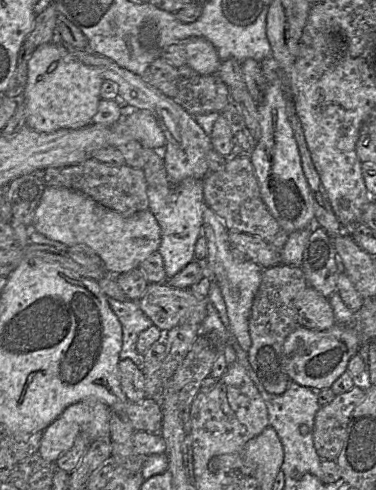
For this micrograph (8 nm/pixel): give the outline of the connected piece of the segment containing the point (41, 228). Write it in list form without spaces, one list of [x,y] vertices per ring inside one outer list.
[[[45,187],[30,227],[67,247],[77,244],[90,247],[112,276],[138,268],[161,243],[161,229],[149,210],[123,216],[98,204],[90,196],[65,187]]]

